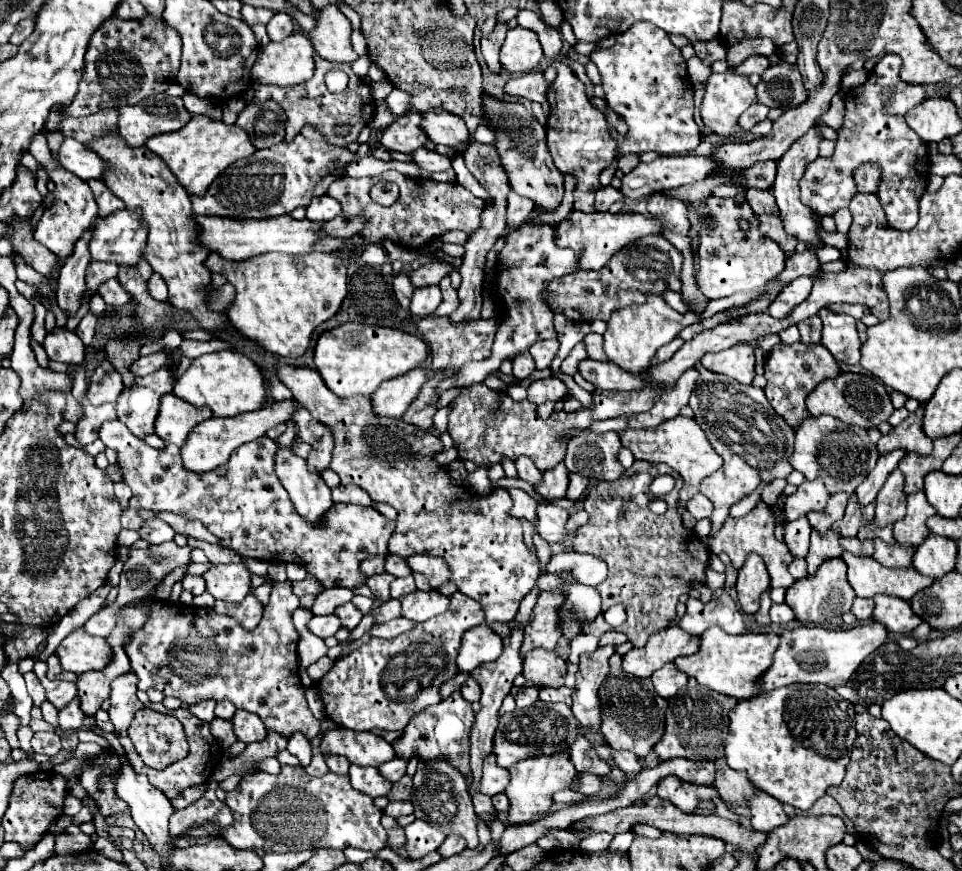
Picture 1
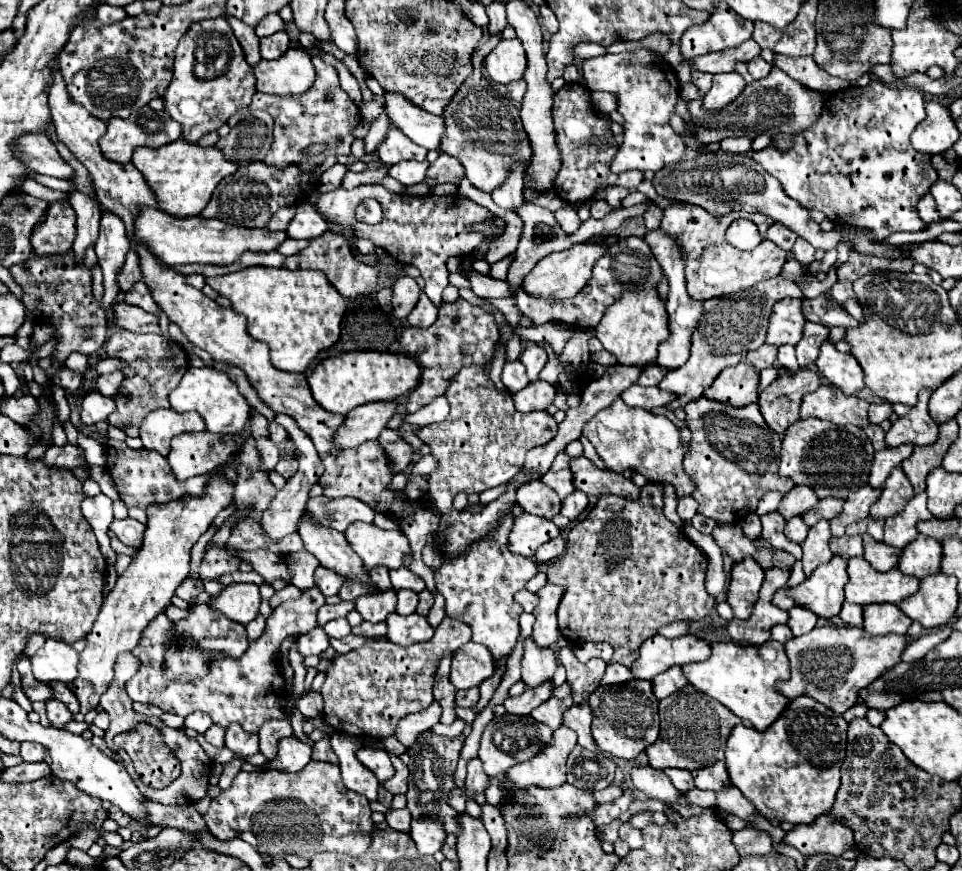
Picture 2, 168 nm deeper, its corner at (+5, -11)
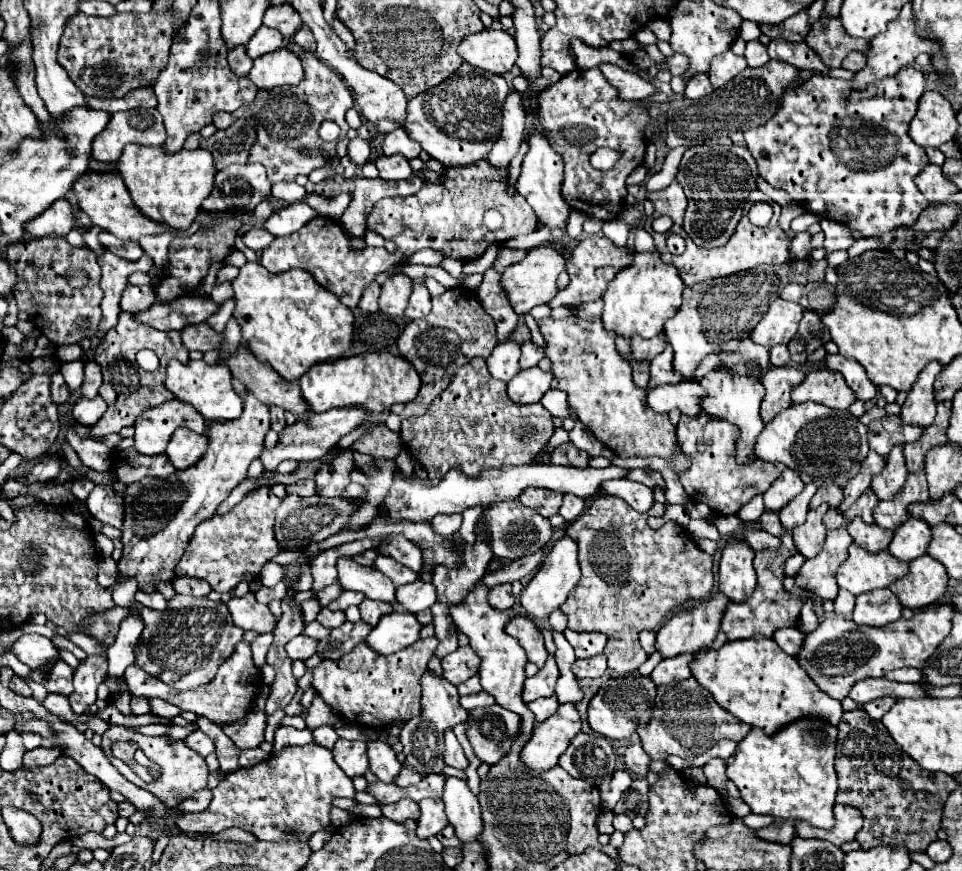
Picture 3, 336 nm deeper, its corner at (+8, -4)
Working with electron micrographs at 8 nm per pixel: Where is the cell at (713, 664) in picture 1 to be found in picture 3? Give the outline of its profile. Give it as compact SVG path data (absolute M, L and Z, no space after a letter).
M753 637L743 641L729 641L721 649L697 651L691 661L693 677L713 693L715 701L733 713L739 721L761 727L773 735L785 723L803 715L817 715L827 723L837 725L843 709L837 699L819 691L809 675L799 667L797 659L787 655L773 639Z

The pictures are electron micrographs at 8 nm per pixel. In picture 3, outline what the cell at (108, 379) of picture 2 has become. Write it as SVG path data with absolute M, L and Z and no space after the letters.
M95 361L85 363L85 381L83 381L83 387L81 387L83 397L89 397L89 399L95 397L99 393L101 383L103 383L103 379L101 379L101 367Z

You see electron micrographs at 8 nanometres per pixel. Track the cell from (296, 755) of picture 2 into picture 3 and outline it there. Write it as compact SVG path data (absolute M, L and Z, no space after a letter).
M279 727L275 731L275 741L273 741L273 751L271 755L279 755L285 747L301 747L313 741L313 735L309 729L293 729L293 727Z

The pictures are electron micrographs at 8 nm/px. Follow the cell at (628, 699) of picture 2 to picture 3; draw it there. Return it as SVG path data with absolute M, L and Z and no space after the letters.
M637 673L609 679L605 687L597 691L597 695L589 701L589 725L595 733L607 739L629 739L639 727L647 727L651 721L651 711L655 707L657 687L651 677L643 677Z

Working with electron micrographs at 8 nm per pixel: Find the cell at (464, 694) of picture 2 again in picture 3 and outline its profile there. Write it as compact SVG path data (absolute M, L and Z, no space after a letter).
M475 675L475 677L471 677L469 681L465 681L465 683L457 685L457 689L459 689L459 695L461 695L461 697L463 697L463 695L475 695L475 693L483 691L483 689L481 689L481 685L479 685L479 677L477 677L477 675Z

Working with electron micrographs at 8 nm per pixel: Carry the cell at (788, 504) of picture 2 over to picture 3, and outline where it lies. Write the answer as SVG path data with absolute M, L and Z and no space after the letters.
M785 469L783 475L763 493L765 507L773 509L773 511L779 511L791 499L795 499L803 491L803 487L805 487L805 483L799 479L799 475L791 469Z

